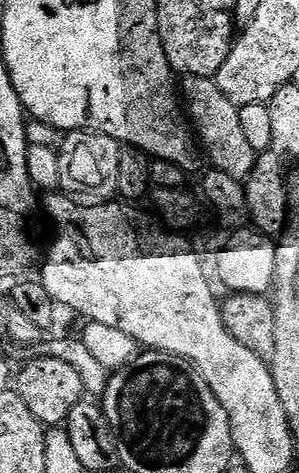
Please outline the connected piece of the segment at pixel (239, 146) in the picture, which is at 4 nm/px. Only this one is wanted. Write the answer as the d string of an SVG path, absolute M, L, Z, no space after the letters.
M184 76L182 81L182 85L179 85L181 99L184 108L189 108L187 115L192 130L210 161L208 164L214 169L224 171L225 175L245 181L252 173L258 154L246 141L245 131L240 123L240 108L221 94L221 89L210 77Z

